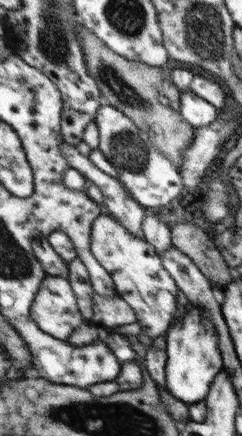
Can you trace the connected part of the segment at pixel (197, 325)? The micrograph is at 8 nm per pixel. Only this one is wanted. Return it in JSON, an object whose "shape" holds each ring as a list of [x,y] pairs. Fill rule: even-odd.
{"shape":[[[187,306],[184,317],[179,317],[171,327],[166,337],[167,362],[165,365],[166,389],[174,397],[187,405],[202,402],[208,395],[208,389],[212,389],[213,380],[221,373],[222,356],[218,349],[220,336],[214,328],[214,322],[210,320],[205,309]]]}

